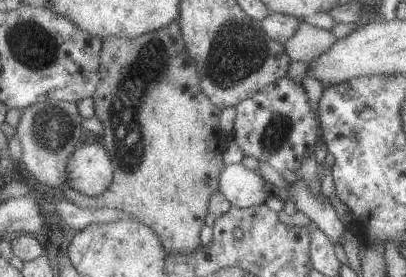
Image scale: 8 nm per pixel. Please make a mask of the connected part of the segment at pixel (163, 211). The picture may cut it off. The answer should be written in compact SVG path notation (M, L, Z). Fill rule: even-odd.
M175 20L170 26L158 29L154 32L147 32L135 39L111 36L105 38L103 41L104 46L102 49L101 67L102 82L99 84L99 89L92 98L96 103L96 116L104 125L104 134L101 140L110 153L111 161L114 163L114 182L105 193L97 197L82 194L73 188L69 188L65 193L61 193L60 197L65 198L67 201L71 201L71 203L77 205L79 208L94 210L100 207L109 207L120 209L128 213L130 217L135 217L137 220L152 227L162 239L163 245L168 252L194 252L201 246L201 229L203 229L203 225L205 225L205 217L207 217L207 212L210 209L212 195L220 191L220 175L226 166L226 164L223 163L223 152L227 148L231 133L219 130L221 127L221 117L219 117L219 114L223 113L223 111L211 101L206 91L203 91L201 76L195 60L188 51L180 20Z

